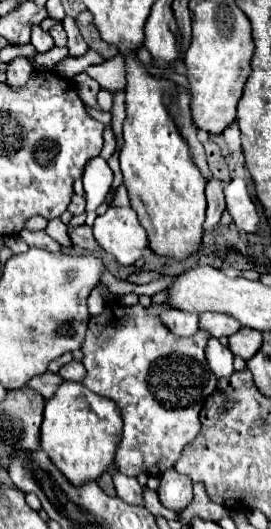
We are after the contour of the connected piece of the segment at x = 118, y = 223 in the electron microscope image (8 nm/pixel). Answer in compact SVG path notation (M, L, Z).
M109 206L109 210L103 216L95 218L93 234L99 246L105 252L113 254L117 262L125 266L139 260L143 250L147 248L147 234L139 224L135 210L129 206Z

